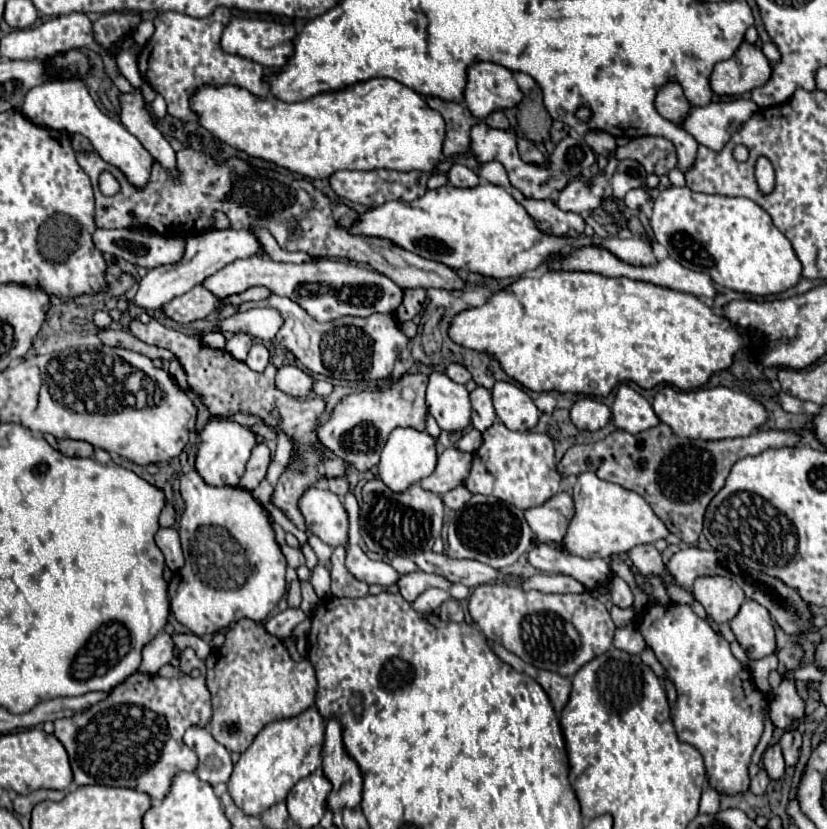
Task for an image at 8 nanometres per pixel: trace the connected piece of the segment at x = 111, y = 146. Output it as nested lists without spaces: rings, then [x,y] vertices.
[[[74,77],[74,79],[56,79],[56,81],[48,81],[44,85],[38,85],[38,87],[30,89],[20,111],[34,125],[50,127],[50,129],[56,129],[56,131],[68,131],[72,135],[80,133],[80,135],[88,137],[90,143],[94,145],[94,151],[98,151],[98,155],[104,161],[118,167],[130,179],[132,185],[144,187],[148,183],[150,167],[154,163],[154,157],[142,147],[142,143],[138,143],[138,139],[134,135],[130,135],[126,131],[124,125],[120,125],[118,121],[112,121],[108,115],[104,115],[96,107],[96,103],[88,95],[82,79],[78,79],[78,77]]]

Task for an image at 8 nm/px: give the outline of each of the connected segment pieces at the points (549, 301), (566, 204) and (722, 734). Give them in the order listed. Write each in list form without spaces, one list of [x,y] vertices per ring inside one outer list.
[[[546,271],[540,277],[520,277],[512,285],[492,293],[486,299],[484,305],[460,311],[458,315],[454,315],[454,323],[450,323],[448,335],[450,335],[450,339],[454,339],[454,343],[458,343],[462,347],[470,347],[474,351],[482,351],[482,353],[488,353],[488,355],[496,357],[500,361],[500,367],[504,369],[504,373],[508,377],[516,379],[522,387],[526,387],[530,391],[560,391],[560,393],[590,395],[590,397],[608,397],[610,391],[618,383],[624,383],[624,381],[632,381],[632,383],[636,383],[642,389],[652,389],[652,387],[656,387],[660,383],[676,385],[678,389],[702,387],[712,373],[730,367],[732,361],[734,361],[736,351],[738,349],[748,349],[750,337],[758,335],[758,333],[742,333],[728,319],[714,315],[708,305],[704,305],[698,297],[694,297],[690,293],[658,287],[658,285],[644,283],[644,281],[632,281],[628,277],[604,277],[604,275],[590,273],[590,271]]]
[[[608,141],[608,147],[606,149],[606,157],[610,157],[610,163],[606,167],[606,173],[600,173],[592,179],[592,185],[588,183],[582,183],[582,181],[570,181],[562,191],[560,191],[560,197],[556,201],[556,205],[562,209],[562,211],[572,211],[572,213],[582,213],[582,211],[592,211],[596,207],[602,205],[602,195],[606,191],[606,185],[616,169],[616,159],[614,159],[614,153],[612,149],[616,149],[616,143]]]
[[[648,603],[644,611],[640,613],[640,619],[636,619],[640,633],[646,641],[646,645],[654,651],[656,659],[664,667],[666,675],[672,679],[676,687],[676,703],[672,705],[672,721],[678,733],[678,739],[684,743],[694,745],[706,763],[706,775],[708,785],[716,789],[722,795],[736,795],[744,793],[750,787],[748,777],[748,765],[750,757],[754,753],[754,747],[758,745],[762,731],[764,731],[764,711],[768,709],[766,695],[754,685],[754,679],[748,669],[742,667],[742,663],[732,655],[730,643],[718,635],[704,619],[700,619],[690,605],[680,603]]]

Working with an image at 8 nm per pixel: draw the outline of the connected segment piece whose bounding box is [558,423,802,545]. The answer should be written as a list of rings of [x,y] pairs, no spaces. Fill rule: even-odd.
[[[664,423],[640,431],[636,435],[614,431],[602,441],[588,445],[572,445],[558,461],[560,477],[596,471],[600,479],[622,485],[624,489],[642,495],[656,515],[664,521],[670,533],[678,535],[684,543],[694,545],[702,533],[702,517],[710,499],[724,487],[732,465],[748,455],[758,455],[766,449],[796,447],[800,435],[782,429],[762,429],[750,437],[722,439],[722,441],[690,441],[672,433]]]

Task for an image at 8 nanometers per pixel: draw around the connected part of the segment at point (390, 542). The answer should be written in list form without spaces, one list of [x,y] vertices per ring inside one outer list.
[[[380,479],[368,481],[362,489],[360,533],[370,551],[382,553],[390,561],[394,557],[412,557],[430,551],[436,537],[440,537],[444,523],[444,503],[438,495],[414,483],[406,493],[392,493]]]

